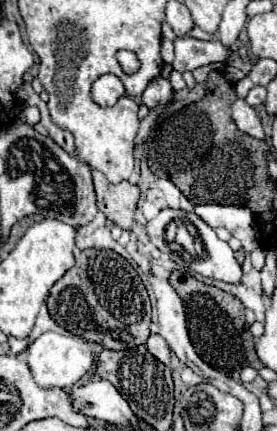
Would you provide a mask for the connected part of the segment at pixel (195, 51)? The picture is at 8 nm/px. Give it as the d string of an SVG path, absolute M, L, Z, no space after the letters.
M190 36L176 38L174 48L176 48L176 58L172 62L172 68L178 70L180 74L186 72L186 70L192 72L200 66L214 64L214 62L228 64L228 60L234 54L234 50L226 48L220 40L204 42L204 40L196 40L196 38L190 38Z

